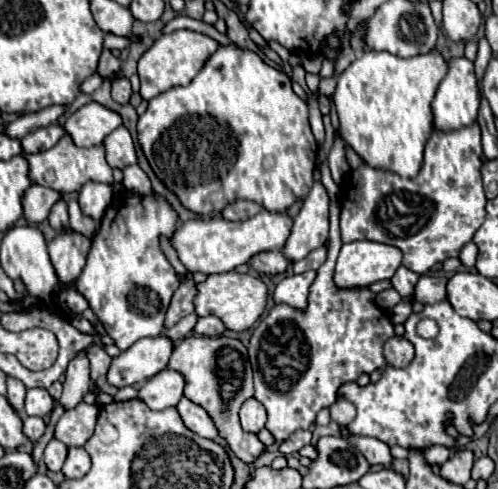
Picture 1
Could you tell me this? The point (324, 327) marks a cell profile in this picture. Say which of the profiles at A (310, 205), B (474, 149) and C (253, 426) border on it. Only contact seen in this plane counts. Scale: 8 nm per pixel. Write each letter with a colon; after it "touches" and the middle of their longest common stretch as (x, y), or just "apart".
A: touches (328, 207)
B: touches (339, 216)
C: touches (263, 407)

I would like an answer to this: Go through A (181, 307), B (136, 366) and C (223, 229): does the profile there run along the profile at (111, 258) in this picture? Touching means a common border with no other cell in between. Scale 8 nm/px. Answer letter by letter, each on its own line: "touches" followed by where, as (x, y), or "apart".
A: touches (169, 304)
B: touches (140, 339)
C: touches (173, 231)

